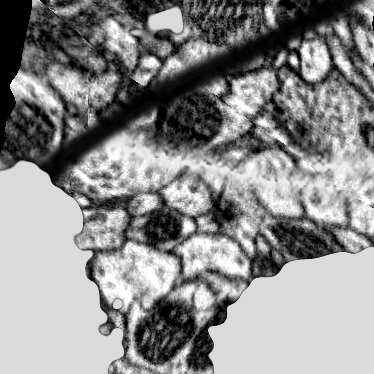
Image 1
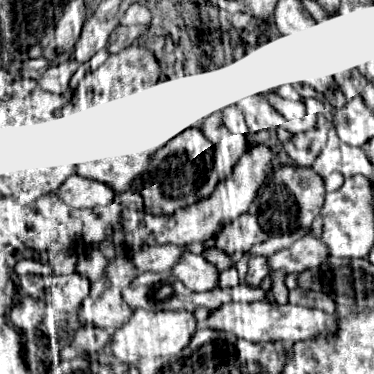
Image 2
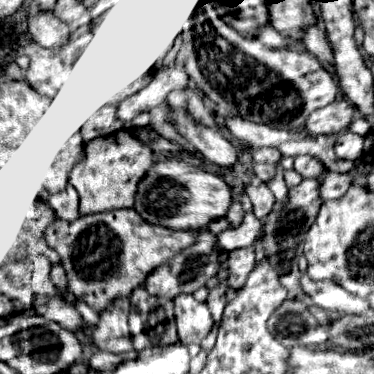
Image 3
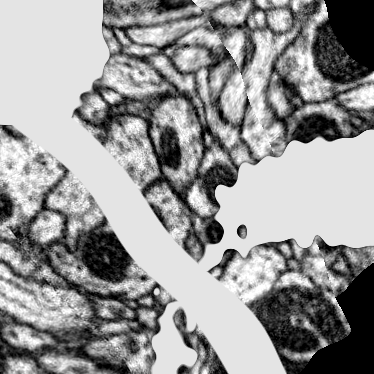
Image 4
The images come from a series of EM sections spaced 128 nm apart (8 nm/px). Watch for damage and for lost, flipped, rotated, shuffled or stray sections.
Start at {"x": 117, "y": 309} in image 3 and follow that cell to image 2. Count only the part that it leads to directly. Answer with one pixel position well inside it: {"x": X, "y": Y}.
{"x": 105, "y": 308}

